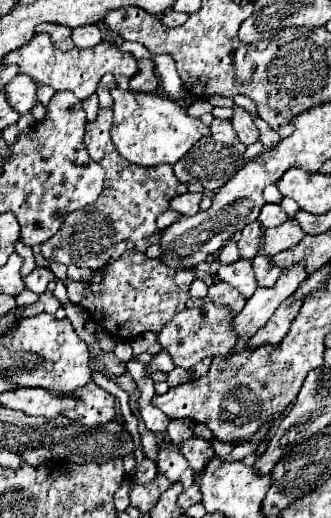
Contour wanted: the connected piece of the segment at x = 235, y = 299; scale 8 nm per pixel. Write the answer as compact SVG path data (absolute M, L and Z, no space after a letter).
M220 281L220 283L214 283L210 289L208 289L208 297L202 299L202 303L206 301L212 301L216 305L226 305L232 309L234 315L238 315L242 311L242 307L246 305L246 299L238 293L236 287Z

